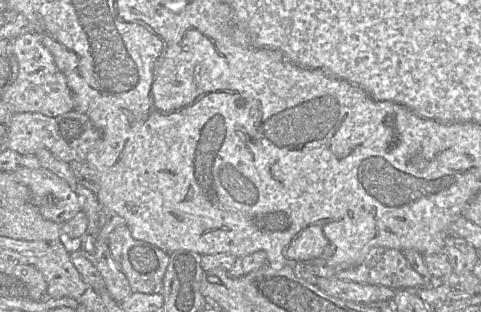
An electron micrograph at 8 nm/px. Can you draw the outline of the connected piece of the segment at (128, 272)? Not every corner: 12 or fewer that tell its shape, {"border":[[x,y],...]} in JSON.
{"border":[[109,235],[110,253],[132,292],[160,291],[169,255],[132,237]]}

